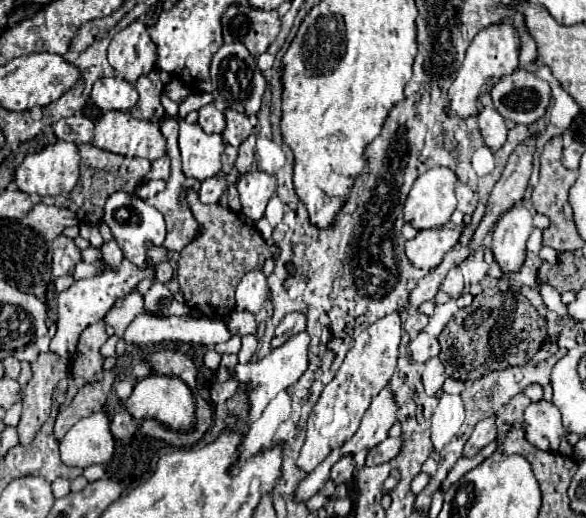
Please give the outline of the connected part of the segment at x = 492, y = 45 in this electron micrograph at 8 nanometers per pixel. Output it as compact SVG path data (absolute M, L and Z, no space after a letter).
M500 23L500 25L492 25L488 29L482 29L474 41L470 43L466 57L462 61L462 67L454 79L454 83L448 89L448 115L456 117L456 119L466 119L478 113L476 101L480 95L490 93L492 87L504 77L514 73L514 69L518 67L518 49L520 49L520 41L518 35L514 31L514 27Z

